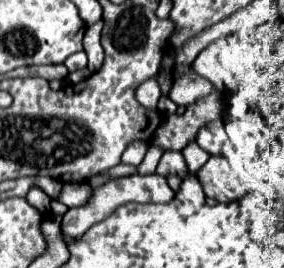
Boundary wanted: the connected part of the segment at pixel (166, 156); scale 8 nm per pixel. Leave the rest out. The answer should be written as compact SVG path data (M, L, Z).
M164 151L159 166L157 166L157 174L161 174L161 176L169 176L169 174L179 176L179 168L187 168L181 152Z

